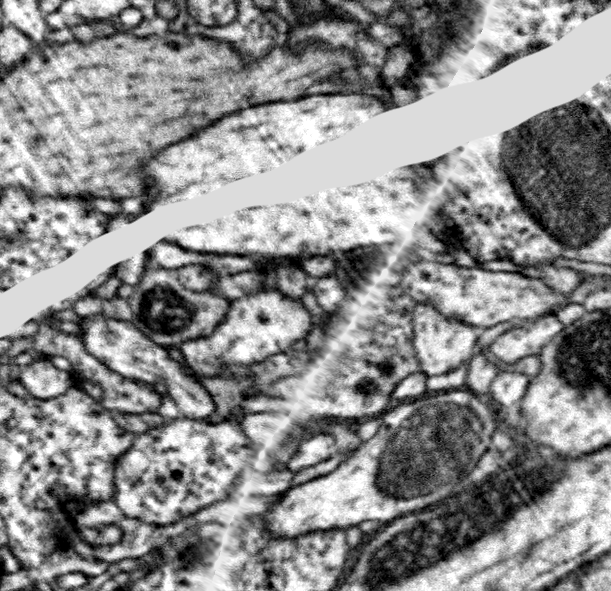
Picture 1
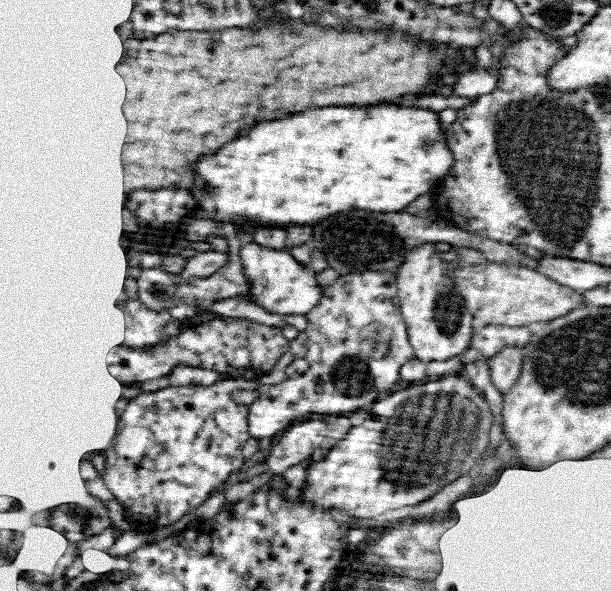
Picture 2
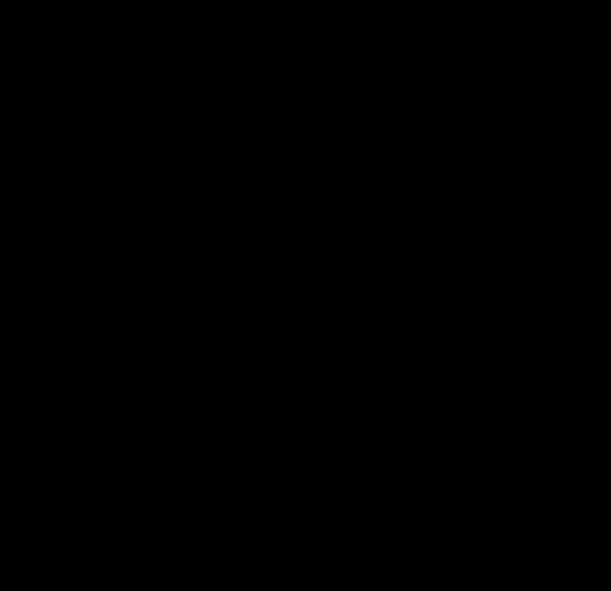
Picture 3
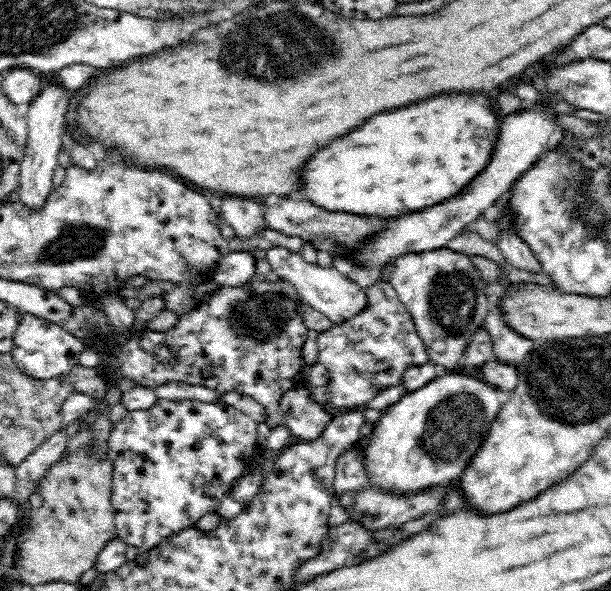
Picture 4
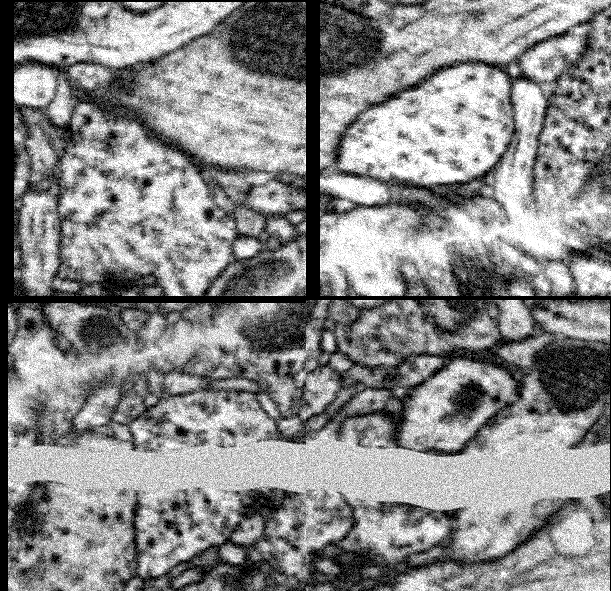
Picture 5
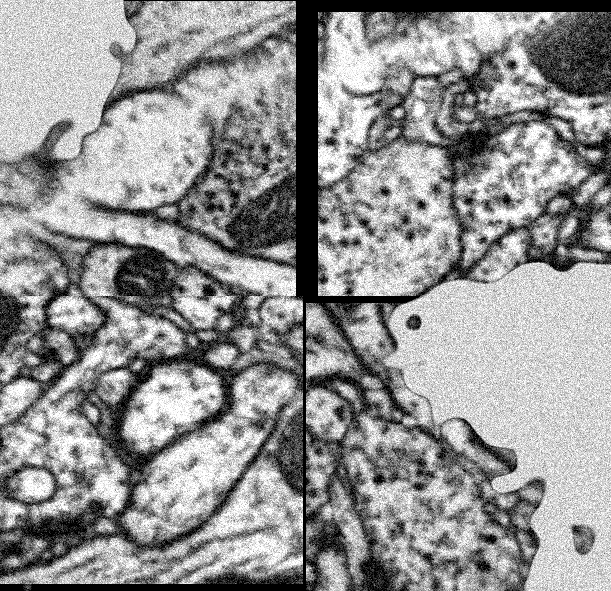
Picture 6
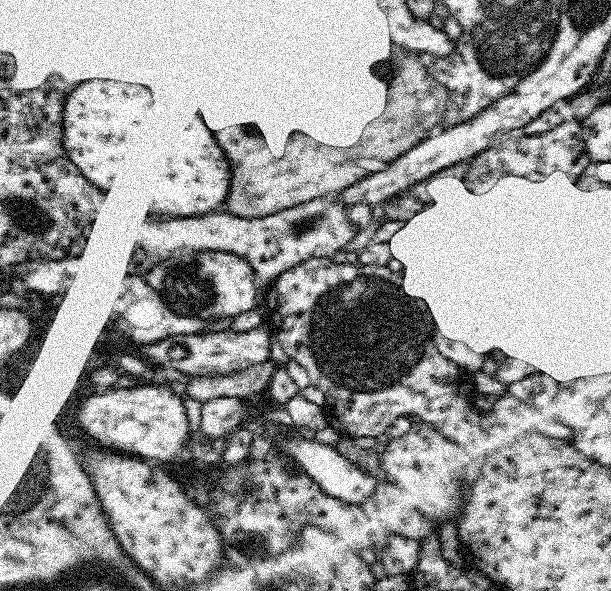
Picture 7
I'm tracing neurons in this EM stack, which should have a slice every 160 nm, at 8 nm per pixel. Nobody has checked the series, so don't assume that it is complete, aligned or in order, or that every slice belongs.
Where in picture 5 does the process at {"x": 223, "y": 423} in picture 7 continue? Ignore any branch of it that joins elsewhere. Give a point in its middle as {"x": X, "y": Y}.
{"x": 414, "y": 369}

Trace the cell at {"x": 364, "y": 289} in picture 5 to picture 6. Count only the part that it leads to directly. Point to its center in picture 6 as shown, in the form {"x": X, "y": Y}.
{"x": 72, "y": 313}

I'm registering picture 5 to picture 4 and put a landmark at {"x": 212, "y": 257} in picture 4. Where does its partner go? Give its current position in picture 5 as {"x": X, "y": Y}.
{"x": 218, "y": 245}

